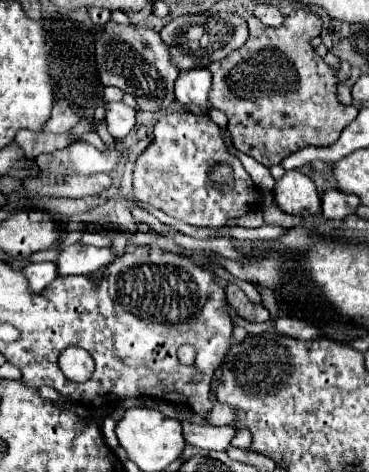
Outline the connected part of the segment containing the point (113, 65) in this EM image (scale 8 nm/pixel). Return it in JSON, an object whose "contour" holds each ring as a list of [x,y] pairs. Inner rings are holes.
{"contour":[[[109,21],[97,37],[95,61],[101,83],[105,87],[113,85],[125,93],[131,93],[143,111],[157,113],[167,109],[175,101],[173,85],[179,77],[179,71],[171,65],[169,51],[153,29],[137,25],[117,25]]]}

